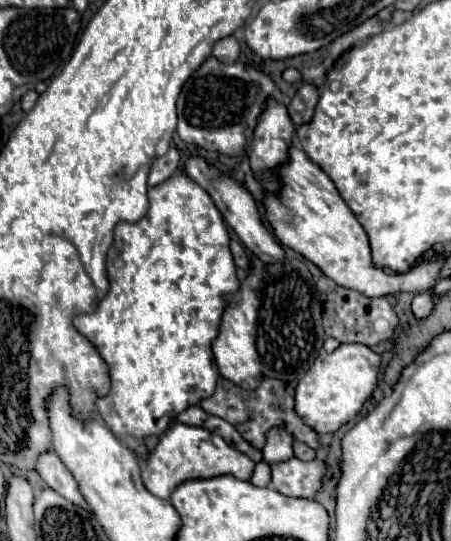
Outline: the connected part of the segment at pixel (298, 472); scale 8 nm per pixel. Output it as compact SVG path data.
M298 457L272 463L272 487L286 497L314 497L322 487L326 461L300 461Z

